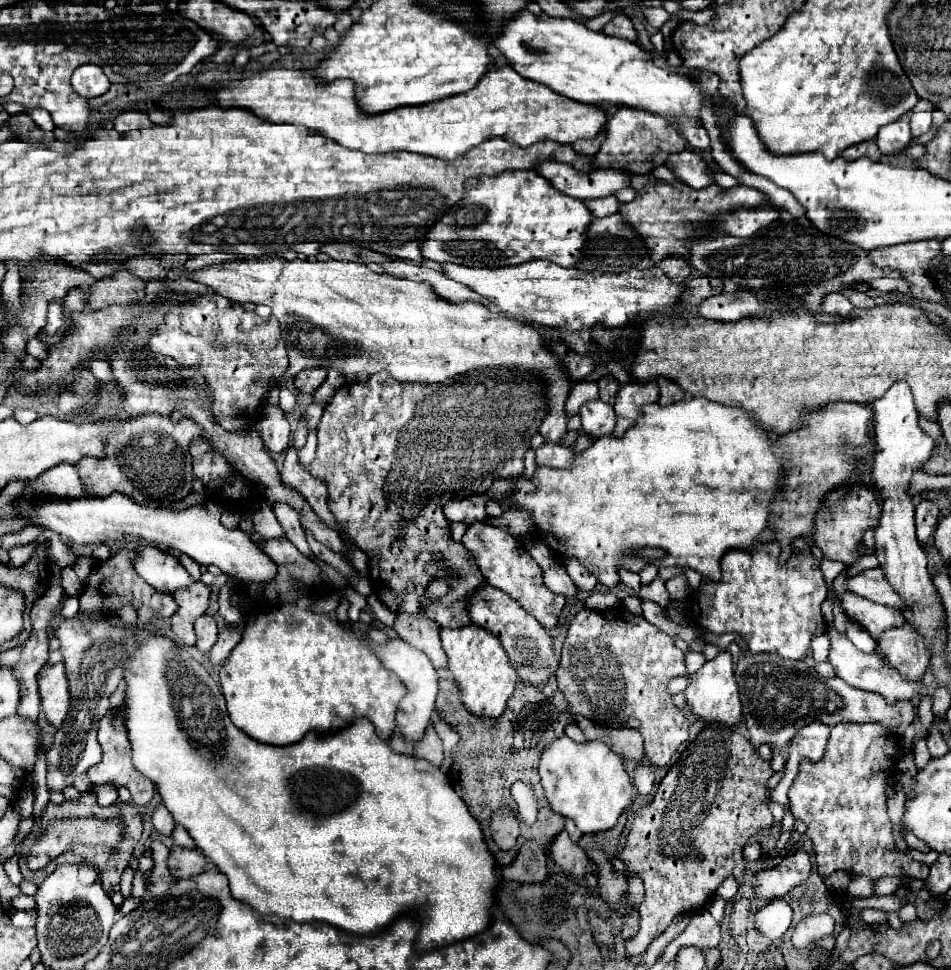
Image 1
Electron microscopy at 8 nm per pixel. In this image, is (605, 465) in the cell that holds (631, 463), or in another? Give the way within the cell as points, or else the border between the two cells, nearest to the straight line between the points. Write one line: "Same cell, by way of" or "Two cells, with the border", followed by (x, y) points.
Same cell, by way of (615, 467)

